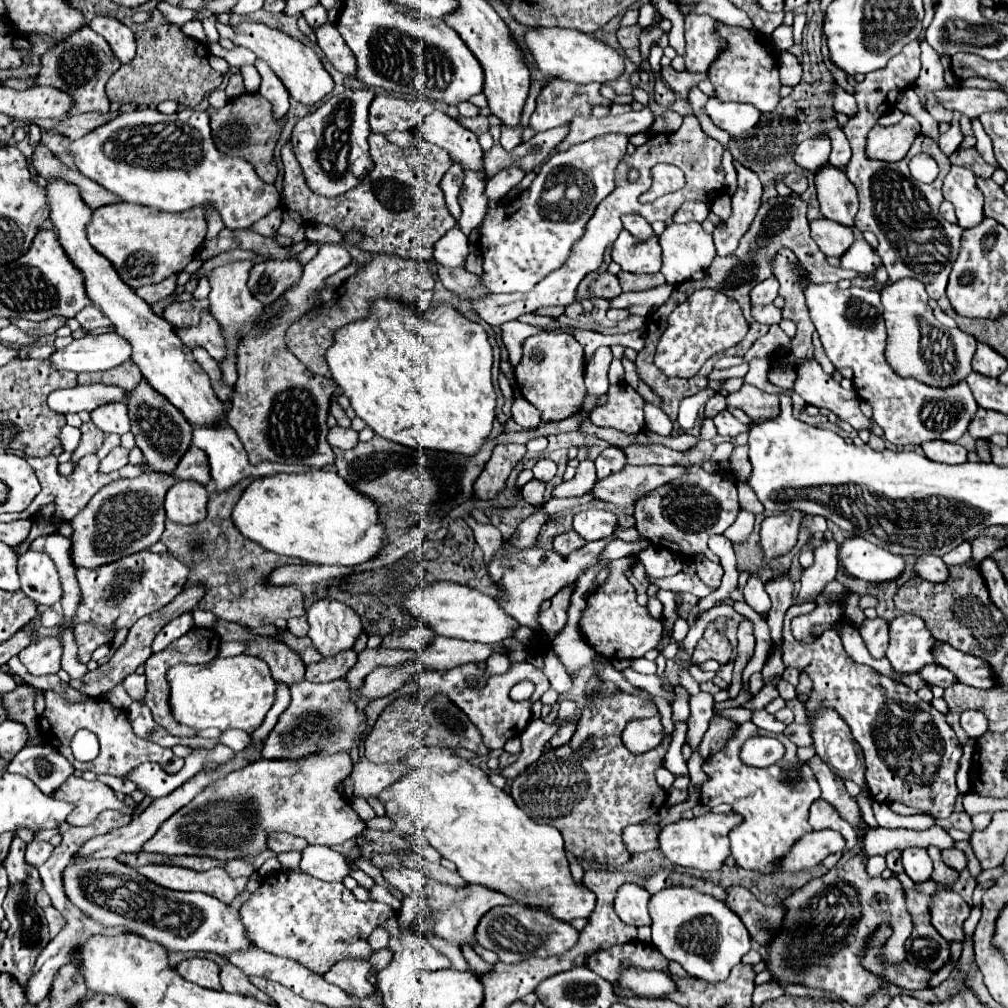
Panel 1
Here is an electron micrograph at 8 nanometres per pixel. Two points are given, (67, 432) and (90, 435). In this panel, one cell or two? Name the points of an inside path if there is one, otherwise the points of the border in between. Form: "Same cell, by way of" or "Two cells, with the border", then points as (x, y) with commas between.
Two cells, with the border (72, 454), (73, 451), (75, 451), (75, 449), (77, 449), (77, 447), (79, 446), (79, 441), (81, 440), (81, 432), (79, 431), (79, 428)

